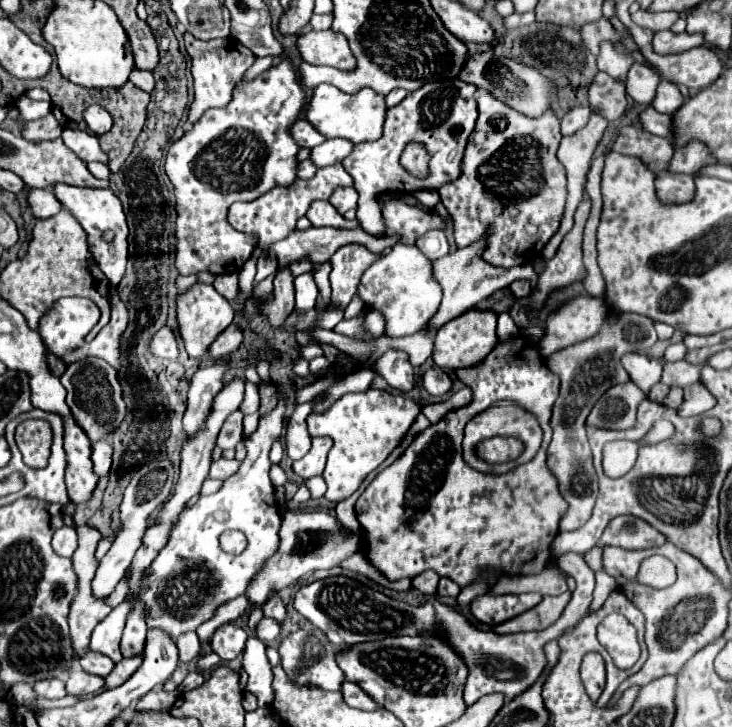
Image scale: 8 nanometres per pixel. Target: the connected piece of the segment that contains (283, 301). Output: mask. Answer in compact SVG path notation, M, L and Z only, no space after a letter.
M282 266L274 278L272 302L264 302L264 306L260 306L260 312L266 314L274 326L278 326L290 316L292 310L294 310L294 276L290 272L290 266Z

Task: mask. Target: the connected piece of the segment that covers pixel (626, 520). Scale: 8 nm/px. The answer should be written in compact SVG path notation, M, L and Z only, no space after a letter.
M616 516L600 538L600 546L620 546L626 550L644 550L664 542L664 534L636 516Z

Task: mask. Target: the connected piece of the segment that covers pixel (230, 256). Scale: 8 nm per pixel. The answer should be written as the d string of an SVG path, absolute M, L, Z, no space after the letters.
M282 60L280 64L262 72L256 80L238 84L234 96L228 106L212 108L192 126L188 134L184 134L178 142L174 142L166 156L166 174L174 186L176 196L176 268L180 274L196 274L210 272L214 276L240 272L242 264L250 258L256 248L256 236L238 232L226 220L228 206L236 200L252 202L264 196L278 184L292 184L296 180L296 154L298 146L288 134L290 126L296 122L300 110L304 108L306 94L292 68L290 60Z

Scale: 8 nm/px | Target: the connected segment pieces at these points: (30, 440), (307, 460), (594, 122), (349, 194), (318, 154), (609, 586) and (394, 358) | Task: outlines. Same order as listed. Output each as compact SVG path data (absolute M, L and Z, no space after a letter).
M24 420L16 428L16 444L30 468L44 468L52 446L50 424L46 420Z
M316 437L311 439L310 452L302 458L294 462L294 472L298 476L302 476L304 480L312 478L312 476L320 476L324 472L326 466L326 454L332 448L332 440L330 437Z
M592 110L588 124L586 124L584 128L580 128L576 134L572 134L572 136L564 136L562 142L560 142L560 148L558 148L558 160L564 164L566 174L568 174L568 200L566 200L566 208L564 208L564 218L562 218L560 230L554 234L554 238L552 238L552 240L544 246L544 250L542 250L542 256L544 256L546 260L552 258L552 256L556 254L556 250L558 250L562 238L564 238L564 236L570 232L570 228L574 226L574 212L576 212L576 208L578 208L578 204L580 204L580 200L582 200L582 186L584 186L584 182L586 182L586 172L588 172L588 168L590 168L592 154L594 154L594 150L596 150L596 144L598 144L600 138L602 138L602 132L604 132L606 126L608 126L606 118L602 118L600 112Z
M336 188L330 196L330 204L340 212L348 212L352 208L356 208L356 202L358 202L358 192L354 188Z
M332 138L322 142L320 146L316 146L310 152L310 160L314 162L316 168L324 168L324 166L332 166L342 162L350 152L352 152L352 142L344 140L344 138Z
M598 571L595 573L595 588L594 588L594 598L592 598L592 606L588 608L588 614L594 614L602 602L610 596L610 592L616 588L616 582L612 576L608 576L604 571Z
M388 350L376 360L374 370L396 390L410 392L414 388L414 368L408 362L408 354L402 350Z

